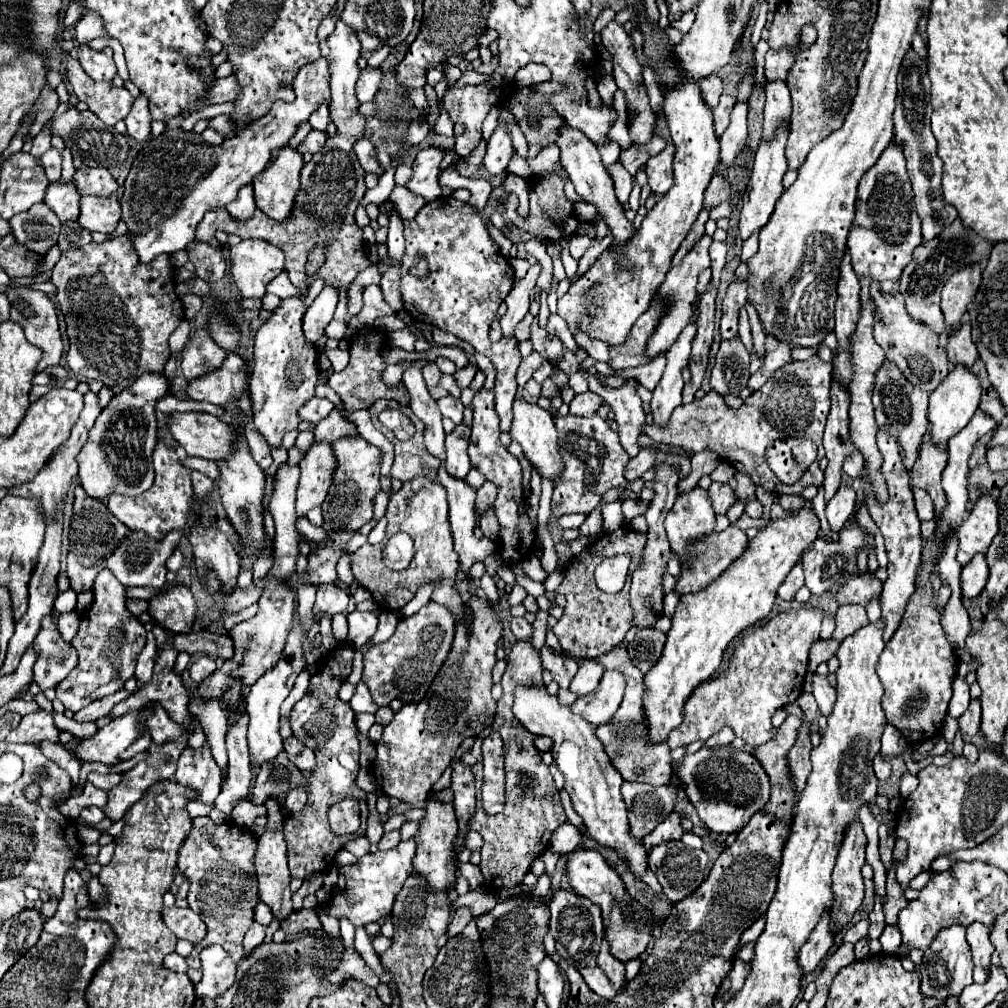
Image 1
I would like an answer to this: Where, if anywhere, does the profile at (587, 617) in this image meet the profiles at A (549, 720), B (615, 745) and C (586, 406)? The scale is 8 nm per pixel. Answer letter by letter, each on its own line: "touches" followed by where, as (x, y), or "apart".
A: apart
B: touches (610, 649)
C: apart

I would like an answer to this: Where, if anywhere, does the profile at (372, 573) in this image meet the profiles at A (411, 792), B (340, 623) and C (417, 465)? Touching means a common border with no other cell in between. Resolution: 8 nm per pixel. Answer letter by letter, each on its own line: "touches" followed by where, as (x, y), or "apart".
A: touches (464, 612)
B: apart
C: touches (421, 475)

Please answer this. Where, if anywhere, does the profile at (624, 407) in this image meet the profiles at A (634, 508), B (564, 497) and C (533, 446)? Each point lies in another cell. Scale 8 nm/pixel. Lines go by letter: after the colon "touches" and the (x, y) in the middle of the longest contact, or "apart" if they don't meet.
A: apart
B: touches (622, 446)
C: apart

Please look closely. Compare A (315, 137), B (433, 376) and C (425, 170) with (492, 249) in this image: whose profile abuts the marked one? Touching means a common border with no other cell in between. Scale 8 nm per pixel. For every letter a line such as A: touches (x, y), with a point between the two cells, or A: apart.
A: apart
B: apart
C: touches (435, 199)

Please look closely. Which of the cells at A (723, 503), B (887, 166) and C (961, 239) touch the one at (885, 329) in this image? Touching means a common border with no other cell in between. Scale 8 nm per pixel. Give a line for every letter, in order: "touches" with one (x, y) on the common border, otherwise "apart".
A: apart
B: touches (884, 280)
C: touches (912, 316)

